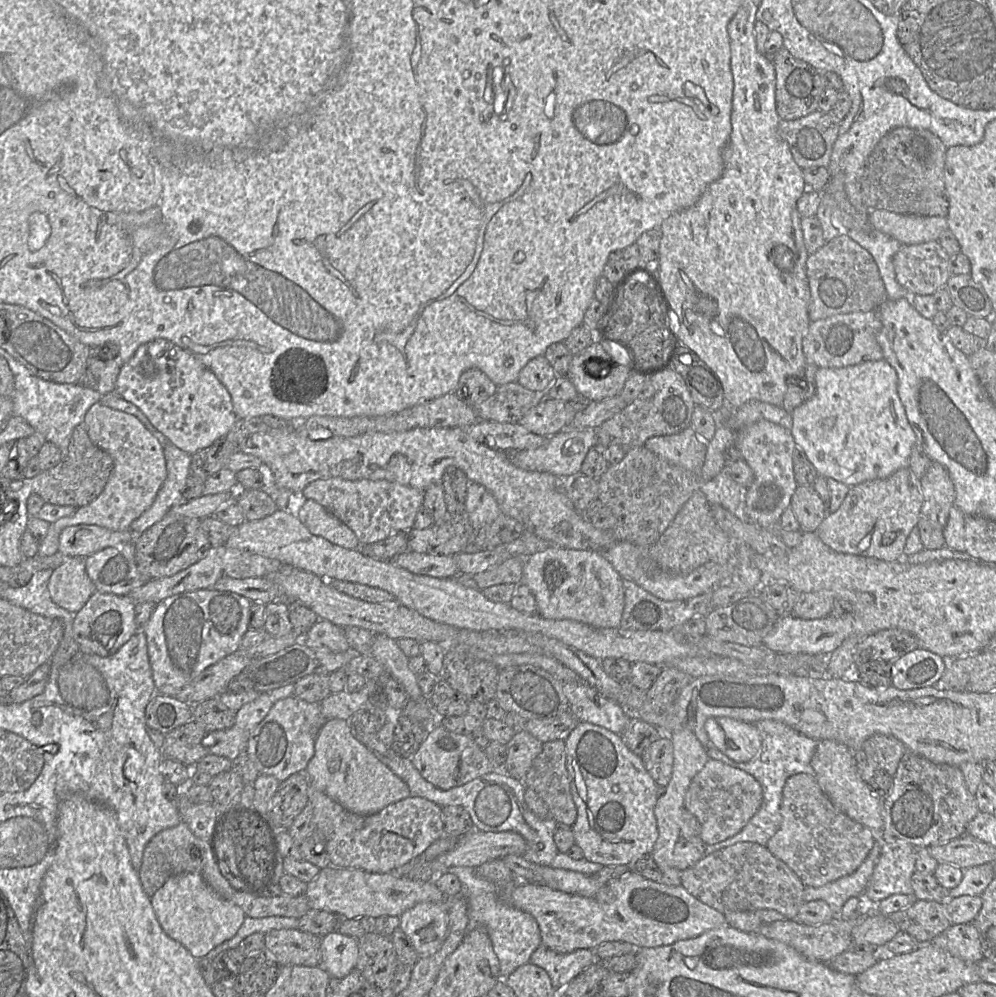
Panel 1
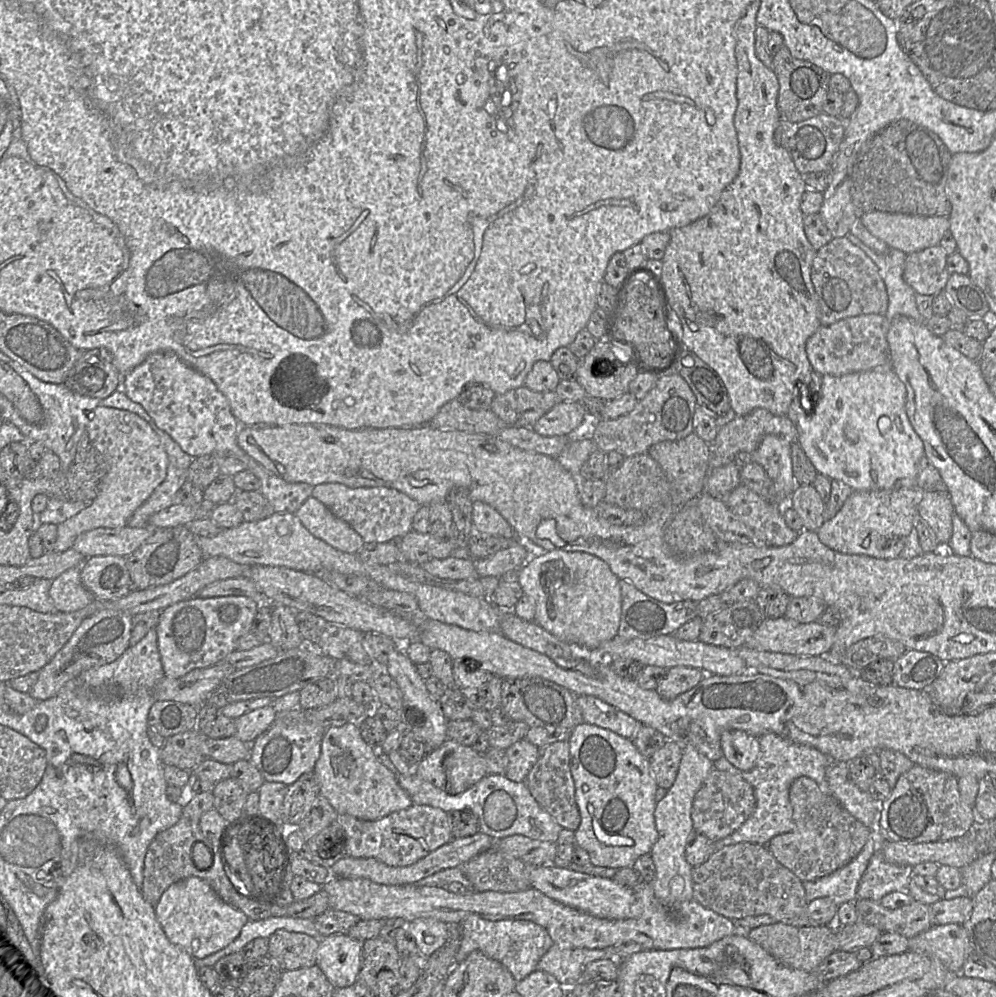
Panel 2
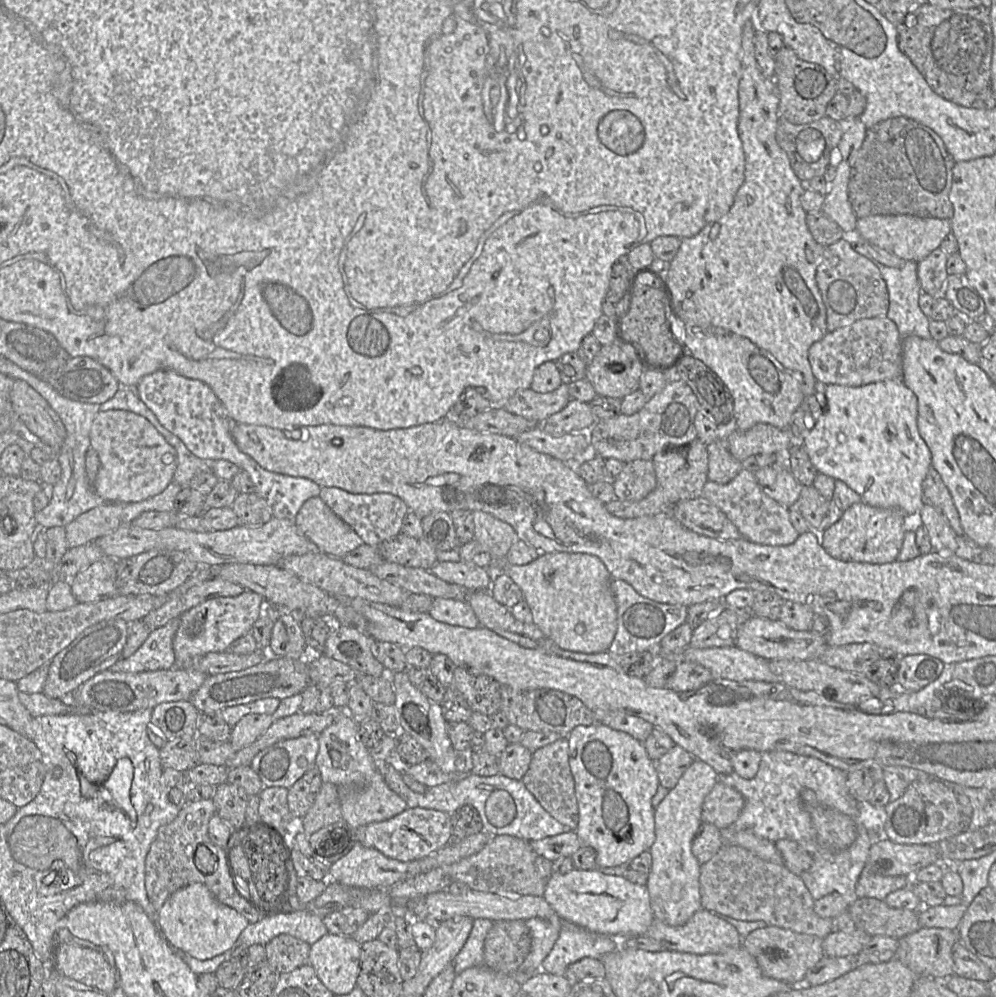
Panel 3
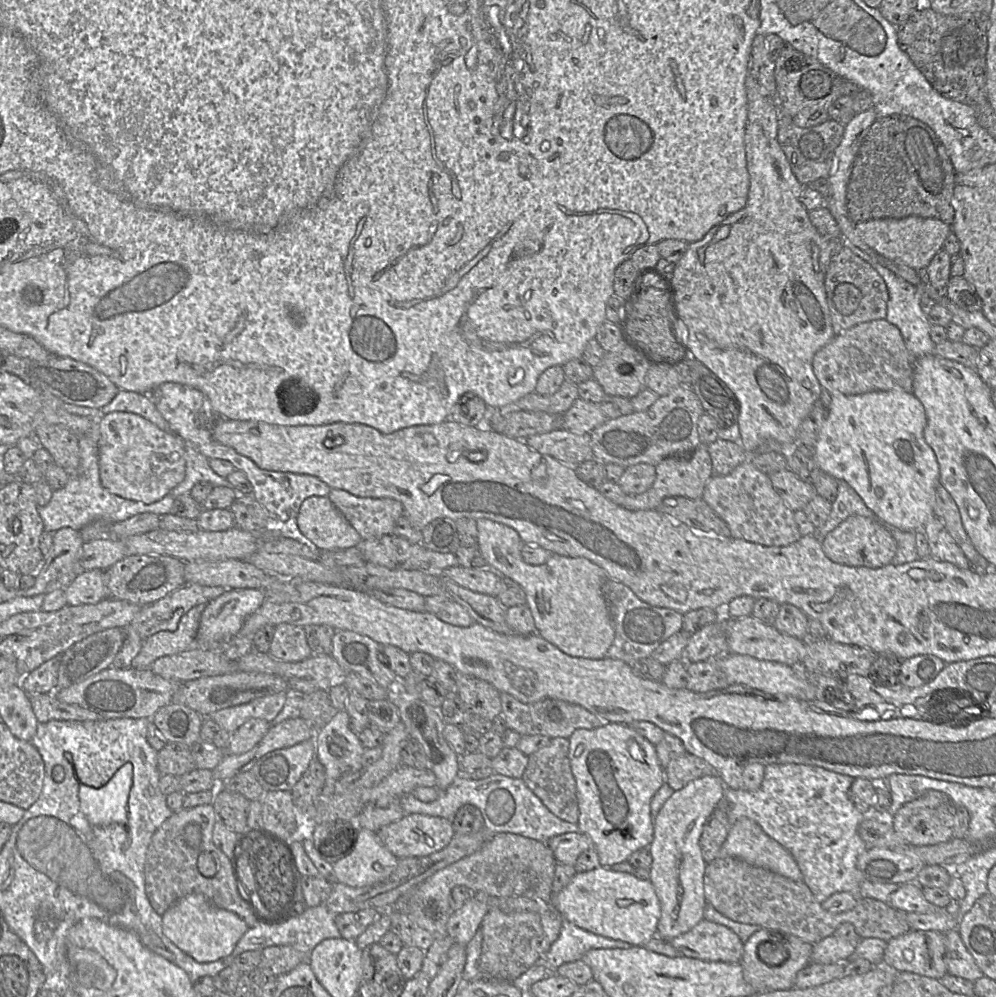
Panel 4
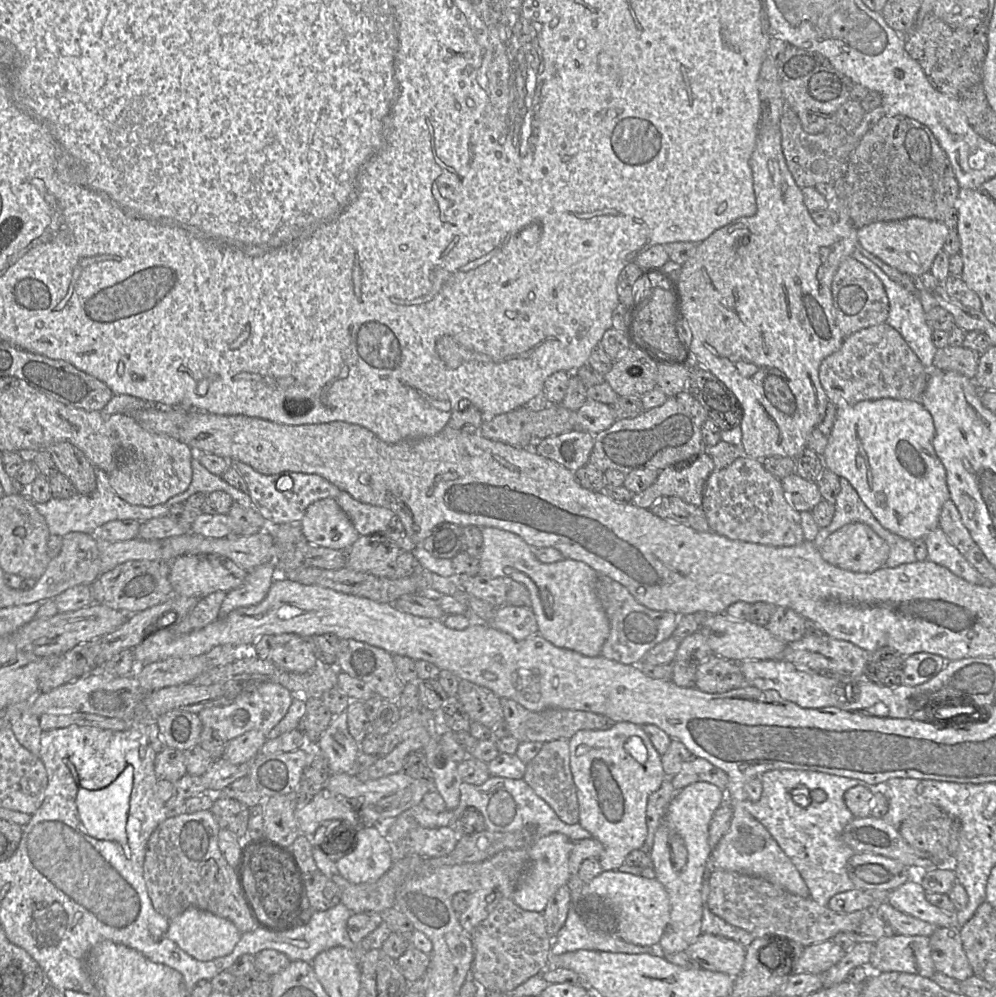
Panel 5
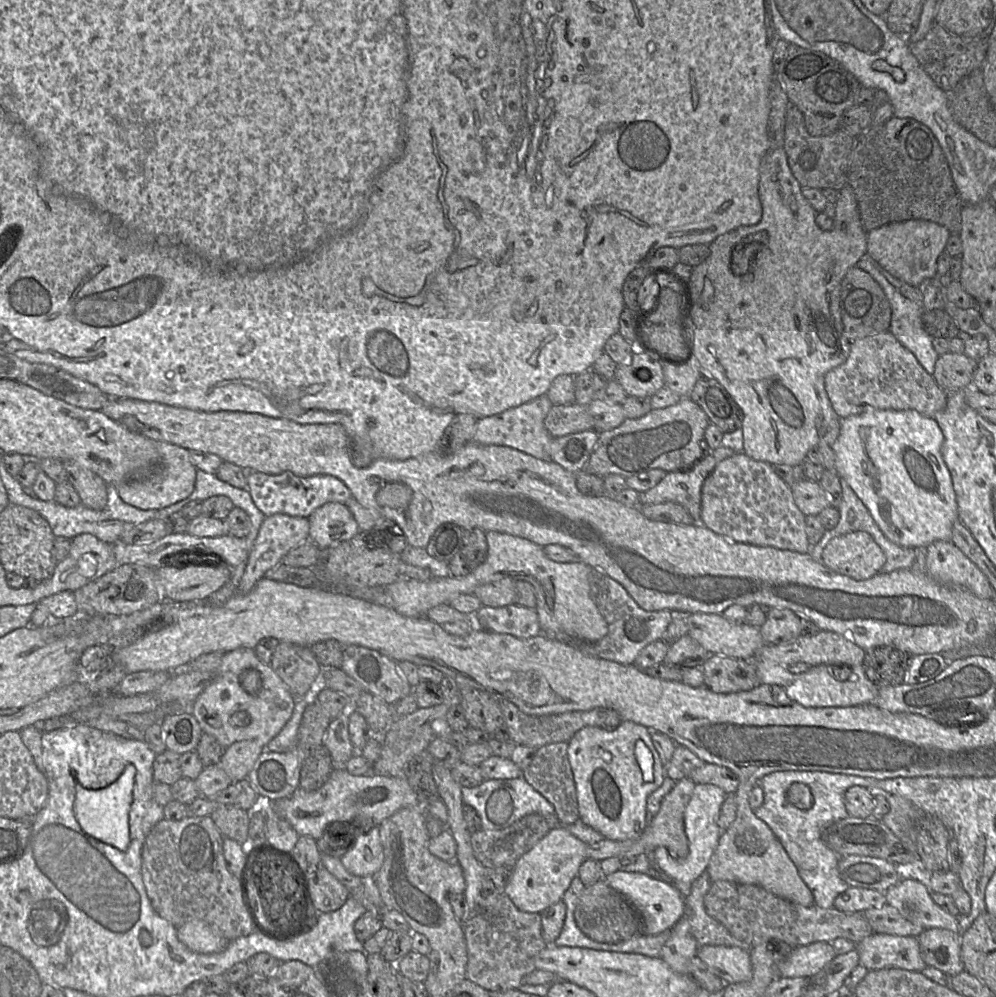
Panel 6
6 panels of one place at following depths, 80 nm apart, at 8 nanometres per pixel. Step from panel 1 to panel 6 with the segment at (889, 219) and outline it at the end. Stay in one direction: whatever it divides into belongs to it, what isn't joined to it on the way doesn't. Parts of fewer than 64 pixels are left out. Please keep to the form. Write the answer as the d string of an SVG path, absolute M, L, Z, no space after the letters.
M923 219L886 224L867 233L867 253L894 277L918 287L937 276L937 258L950 234L944 226Z

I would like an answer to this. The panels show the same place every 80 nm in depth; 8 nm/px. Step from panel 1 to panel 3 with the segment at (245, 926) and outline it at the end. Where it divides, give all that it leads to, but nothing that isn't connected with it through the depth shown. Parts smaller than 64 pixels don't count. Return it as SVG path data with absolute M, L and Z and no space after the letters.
M307 909L296 912L277 913L272 916L262 916L257 923L249 923L249 925L241 932L234 945L222 954L219 954L208 960L199 960L189 956L183 951L176 951L179 957L188 965L193 973L200 975L203 973L215 973L218 967L225 961L237 957L240 952L251 945L260 944L266 946L273 938L280 934L288 934L298 938L310 946L319 941L323 936L328 934L328 930L323 923L323 918L313 914Z

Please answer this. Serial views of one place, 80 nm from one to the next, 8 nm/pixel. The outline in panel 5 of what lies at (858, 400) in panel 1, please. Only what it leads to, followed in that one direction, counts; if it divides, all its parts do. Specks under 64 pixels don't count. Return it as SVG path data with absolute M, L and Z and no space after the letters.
M893 398L864 400L854 405L840 402L822 455L826 469L845 478L886 530L910 541L925 538L939 527L943 504L950 499L946 471L938 458L932 440L935 428L931 414L918 402Z

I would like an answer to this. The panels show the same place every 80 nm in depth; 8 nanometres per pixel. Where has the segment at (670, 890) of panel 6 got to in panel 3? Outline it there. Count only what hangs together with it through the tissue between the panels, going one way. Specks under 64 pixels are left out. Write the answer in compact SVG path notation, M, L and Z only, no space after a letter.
M574 869L566 874L553 872L543 897L562 920L615 939L644 935L655 919L646 886L634 884L623 876L603 874L596 869Z

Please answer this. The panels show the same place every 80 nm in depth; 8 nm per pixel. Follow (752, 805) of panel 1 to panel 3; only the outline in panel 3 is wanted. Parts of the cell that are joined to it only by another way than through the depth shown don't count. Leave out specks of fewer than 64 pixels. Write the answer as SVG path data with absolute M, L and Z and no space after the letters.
M719 780L704 799L702 822L725 830L738 819L744 804L745 799L738 790Z

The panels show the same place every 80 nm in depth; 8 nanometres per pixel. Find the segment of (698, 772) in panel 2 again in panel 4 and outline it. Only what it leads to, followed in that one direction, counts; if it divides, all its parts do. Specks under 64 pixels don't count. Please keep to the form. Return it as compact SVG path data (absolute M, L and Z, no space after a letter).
M719 775L697 778L674 791L654 819L654 837L648 848L652 856L650 881L661 906L657 936L663 940L668 941L690 931L704 919L706 862L699 840L703 825L723 798L723 781Z

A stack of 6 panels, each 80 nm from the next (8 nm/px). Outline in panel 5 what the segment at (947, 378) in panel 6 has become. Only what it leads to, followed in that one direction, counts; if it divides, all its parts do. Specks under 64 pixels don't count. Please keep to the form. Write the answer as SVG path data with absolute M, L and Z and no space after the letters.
M963 346L938 348L933 366L944 371L955 371L974 381L978 368L979 354Z

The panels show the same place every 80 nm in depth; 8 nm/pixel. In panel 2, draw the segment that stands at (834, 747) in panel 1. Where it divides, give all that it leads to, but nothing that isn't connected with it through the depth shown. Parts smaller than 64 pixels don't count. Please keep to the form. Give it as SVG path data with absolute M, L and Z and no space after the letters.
M833 762L826 768L826 780L831 795L857 820L870 827L874 822L879 804L868 791L863 791L849 779L847 762Z

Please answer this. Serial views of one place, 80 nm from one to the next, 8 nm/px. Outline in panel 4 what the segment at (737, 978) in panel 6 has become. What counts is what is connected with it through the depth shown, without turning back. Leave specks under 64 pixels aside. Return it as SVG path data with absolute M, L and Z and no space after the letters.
M702 919L690 931L668 940L668 942L682 955L710 962L741 962L743 943L728 927Z

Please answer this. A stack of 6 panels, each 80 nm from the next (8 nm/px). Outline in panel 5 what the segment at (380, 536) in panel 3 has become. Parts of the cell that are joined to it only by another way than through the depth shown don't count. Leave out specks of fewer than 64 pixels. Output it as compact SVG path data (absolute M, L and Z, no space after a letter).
M344 491L335 500L360 536L383 534L390 522L397 518L390 509L361 503Z

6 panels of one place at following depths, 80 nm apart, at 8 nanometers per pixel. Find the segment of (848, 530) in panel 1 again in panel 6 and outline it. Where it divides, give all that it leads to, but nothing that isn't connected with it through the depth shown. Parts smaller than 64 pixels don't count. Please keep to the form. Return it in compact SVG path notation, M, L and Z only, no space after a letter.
M850 532L832 538L822 552L822 561L830 570L854 580L867 580L882 569L886 556L866 532Z

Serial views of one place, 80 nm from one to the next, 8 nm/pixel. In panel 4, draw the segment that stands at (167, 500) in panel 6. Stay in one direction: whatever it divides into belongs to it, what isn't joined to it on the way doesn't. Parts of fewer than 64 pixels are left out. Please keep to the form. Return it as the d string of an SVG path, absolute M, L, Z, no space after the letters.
M113 411L103 415L98 423L98 459L100 481L110 493L124 499L150 504L162 499L185 478L186 442L174 432L166 432L144 417L123 411Z

